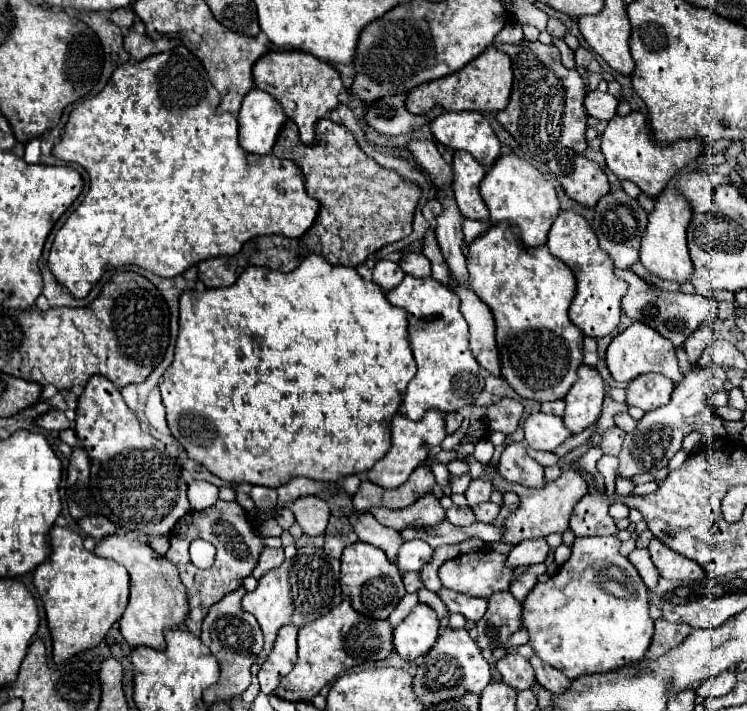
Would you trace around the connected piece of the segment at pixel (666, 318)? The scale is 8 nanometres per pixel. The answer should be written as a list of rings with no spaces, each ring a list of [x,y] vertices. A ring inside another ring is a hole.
[[[615,268],[615,276],[623,278],[629,284],[629,290],[627,290],[627,294],[623,298],[623,312],[627,316],[631,316],[633,320],[639,320],[639,322],[649,324],[651,328],[659,330],[665,338],[669,338],[673,342],[673,346],[681,346],[691,332],[695,332],[699,326],[703,326],[707,320],[711,320],[717,314],[717,304],[713,300],[705,298],[705,296],[659,290],[659,288],[643,282],[631,270]]]

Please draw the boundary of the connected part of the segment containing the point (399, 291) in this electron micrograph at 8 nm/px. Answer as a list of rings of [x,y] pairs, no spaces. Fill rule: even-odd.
[[[409,274],[403,278],[399,286],[387,292],[387,300],[395,306],[401,306],[409,312],[409,338],[413,356],[417,360],[417,374],[409,382],[405,400],[403,400],[403,414],[411,420],[419,420],[427,410],[437,408],[443,412],[457,412],[465,406],[471,406],[481,390],[481,378],[459,378],[459,376],[477,376],[479,364],[471,356],[467,348],[467,322],[461,318],[459,312],[459,296],[435,282],[435,278],[411,278]]]

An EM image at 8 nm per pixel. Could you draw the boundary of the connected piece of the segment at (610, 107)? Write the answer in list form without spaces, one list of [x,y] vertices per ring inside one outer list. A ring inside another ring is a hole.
[[[587,92],[583,108],[595,120],[611,120],[617,114],[617,100],[609,92]]]

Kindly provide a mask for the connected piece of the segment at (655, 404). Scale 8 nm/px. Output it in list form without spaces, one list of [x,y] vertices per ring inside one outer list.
[[[643,374],[629,382],[627,390],[627,406],[637,406],[645,412],[655,410],[669,402],[673,392],[673,382],[661,374]]]

